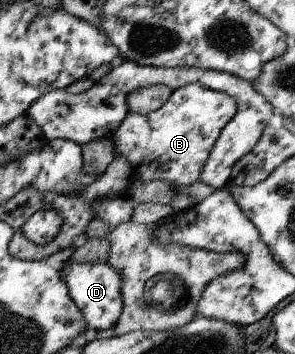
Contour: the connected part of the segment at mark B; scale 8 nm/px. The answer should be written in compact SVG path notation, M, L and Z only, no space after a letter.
M191 83L174 90L168 101L146 115L128 112L113 133L116 158L124 158L131 166L131 175L144 183L169 181L175 188L188 187L200 180L220 132L237 112L237 103L228 94Z

